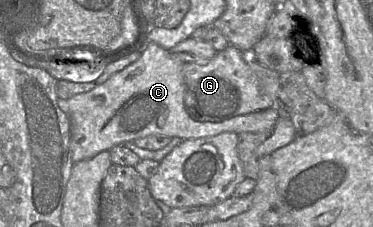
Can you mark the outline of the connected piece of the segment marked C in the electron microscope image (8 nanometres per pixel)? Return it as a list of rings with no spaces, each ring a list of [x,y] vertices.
[[[156,43],[142,48],[141,56],[104,83],[69,98],[70,155],[73,163],[89,159],[116,145],[152,134],[183,140],[215,136],[223,132],[273,131],[279,117],[277,107],[239,115],[222,122],[194,120],[184,106],[183,63]]]

